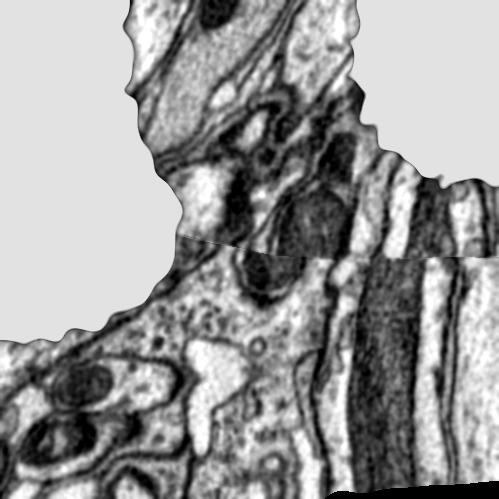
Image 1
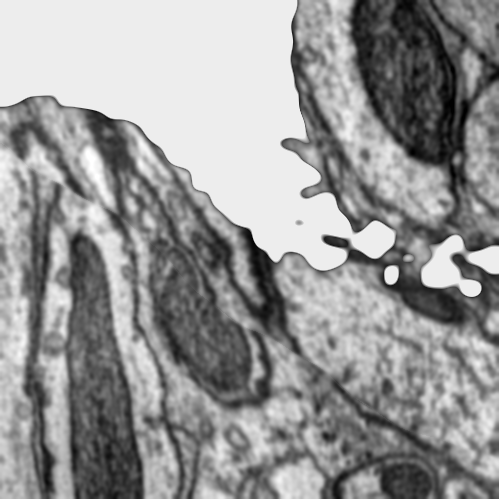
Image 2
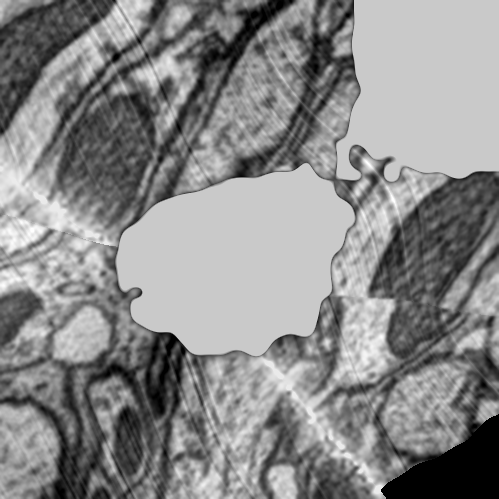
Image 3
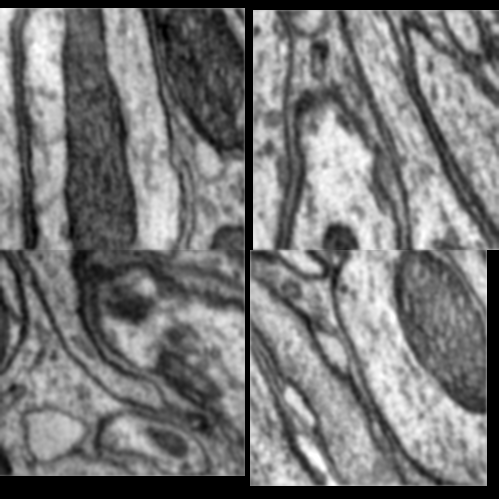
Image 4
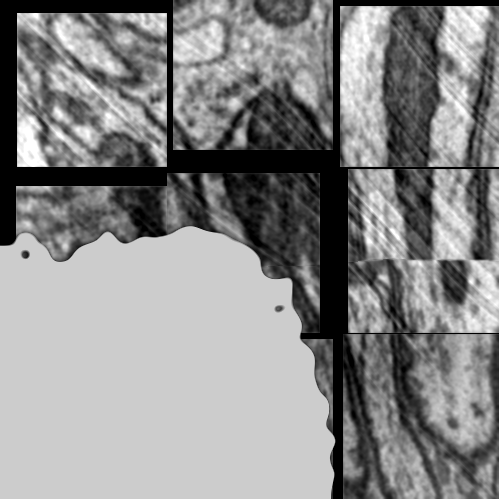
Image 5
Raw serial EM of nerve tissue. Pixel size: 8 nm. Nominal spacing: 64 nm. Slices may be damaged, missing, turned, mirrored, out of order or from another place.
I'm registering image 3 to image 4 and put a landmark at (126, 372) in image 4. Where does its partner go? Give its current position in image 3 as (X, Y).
(171, 379)

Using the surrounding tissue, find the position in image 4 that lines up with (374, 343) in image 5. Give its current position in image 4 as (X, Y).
(425, 185)

